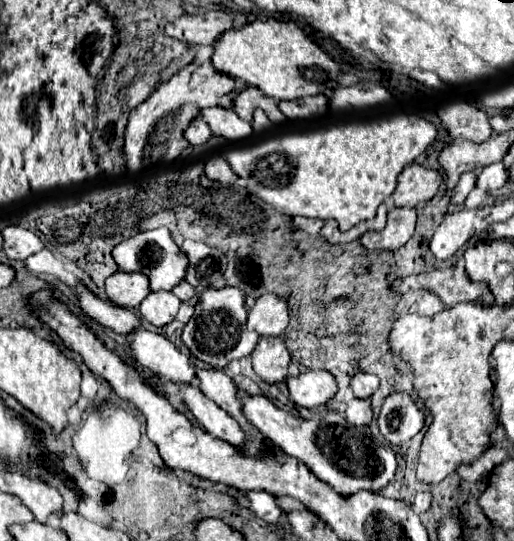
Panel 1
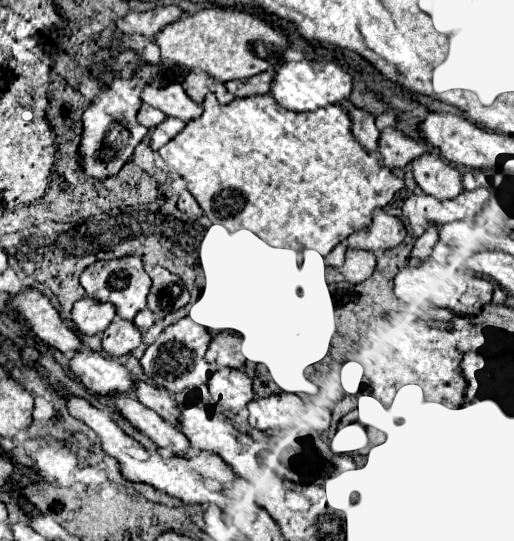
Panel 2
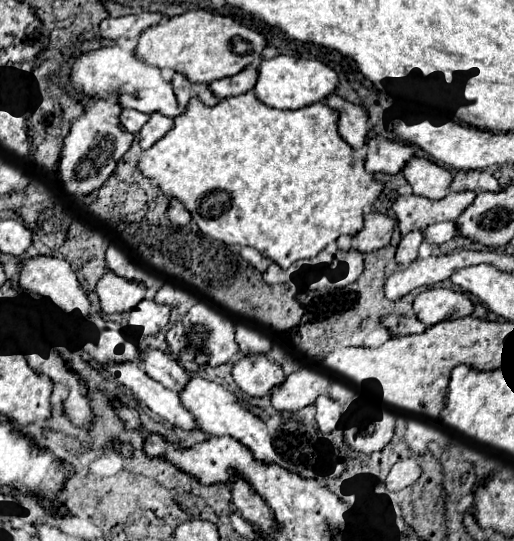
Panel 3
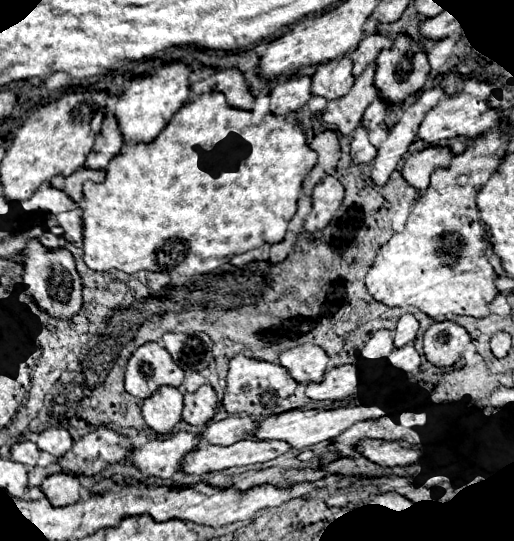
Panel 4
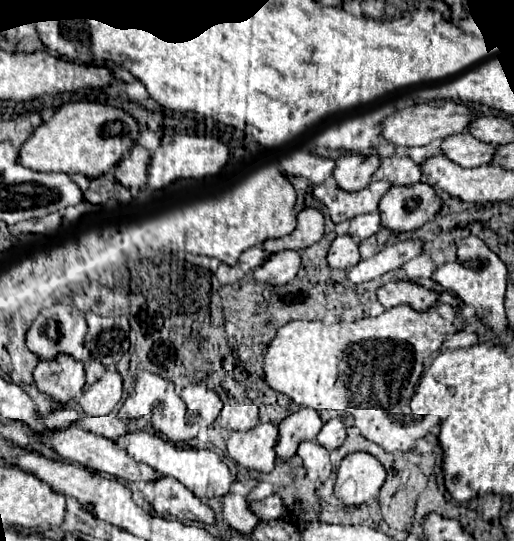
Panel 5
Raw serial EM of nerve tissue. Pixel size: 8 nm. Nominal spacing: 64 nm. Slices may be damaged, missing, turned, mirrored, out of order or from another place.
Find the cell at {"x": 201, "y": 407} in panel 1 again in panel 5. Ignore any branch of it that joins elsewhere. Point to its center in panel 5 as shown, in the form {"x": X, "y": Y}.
{"x": 88, "y": 448}

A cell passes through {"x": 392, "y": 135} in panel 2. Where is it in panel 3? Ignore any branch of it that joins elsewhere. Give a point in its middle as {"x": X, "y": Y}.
{"x": 384, "y": 157}

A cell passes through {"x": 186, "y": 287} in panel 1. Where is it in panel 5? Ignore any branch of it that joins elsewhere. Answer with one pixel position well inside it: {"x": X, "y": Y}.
{"x": 94, "y": 371}

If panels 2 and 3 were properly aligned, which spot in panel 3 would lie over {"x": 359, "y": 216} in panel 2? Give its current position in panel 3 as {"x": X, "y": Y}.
{"x": 352, "y": 215}

